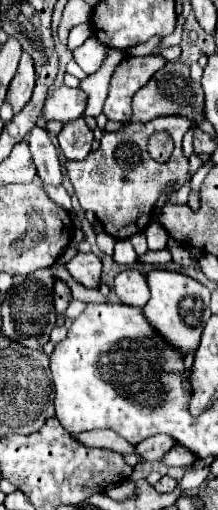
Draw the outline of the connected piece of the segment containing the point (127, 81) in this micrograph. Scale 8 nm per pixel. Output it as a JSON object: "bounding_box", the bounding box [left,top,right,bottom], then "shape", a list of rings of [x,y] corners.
{"bounding_box":[104,56,166,124],"shape":[[[144,56],[124,58],[112,74],[110,94],[104,104],[104,114],[108,120],[126,124],[132,116],[132,96],[166,64],[162,56]]]}

